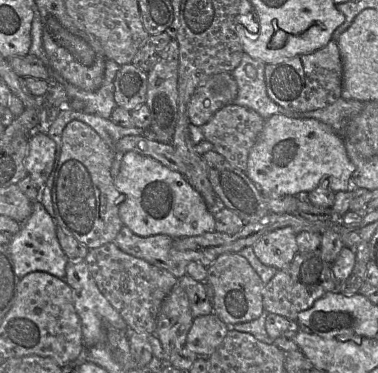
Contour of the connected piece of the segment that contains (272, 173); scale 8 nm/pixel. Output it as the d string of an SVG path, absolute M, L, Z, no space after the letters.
M274 114L265 121L263 131L250 151L247 175L265 196L306 198L306 194L317 187L328 187L334 192L354 191L357 188L352 182L355 169L347 155L343 140L328 125L313 118L293 118Z

